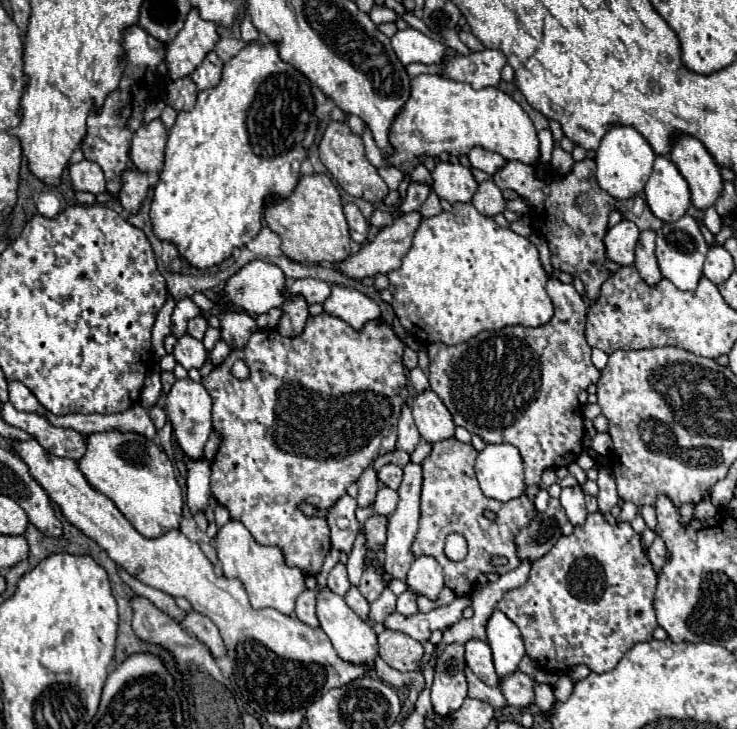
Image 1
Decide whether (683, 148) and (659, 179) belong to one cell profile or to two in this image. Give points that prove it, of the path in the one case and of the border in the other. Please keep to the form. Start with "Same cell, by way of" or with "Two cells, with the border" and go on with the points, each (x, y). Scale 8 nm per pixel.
Two cells, with the border (669, 157), (680, 171), (680, 174), (684, 176), (686, 182), (688, 182), (692, 208)

